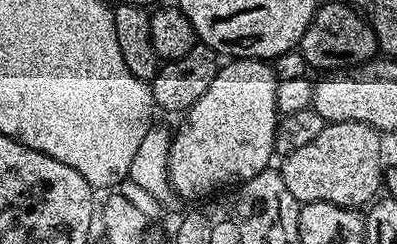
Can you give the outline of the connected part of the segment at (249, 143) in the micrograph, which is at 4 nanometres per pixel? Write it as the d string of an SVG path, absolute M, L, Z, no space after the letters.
M237 58L227 64L221 65L214 80L210 80L210 88L206 88L198 104L183 115L184 123L176 134L174 130L168 179L177 199L207 199L204 198L207 194L215 195L258 176L258 172L269 169L268 161L274 158L278 74L268 67L271 65L267 61L259 58Z

